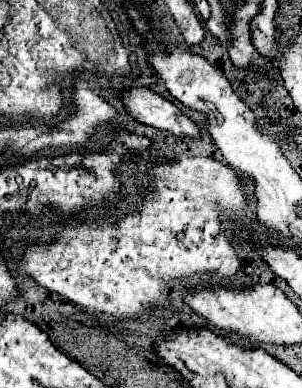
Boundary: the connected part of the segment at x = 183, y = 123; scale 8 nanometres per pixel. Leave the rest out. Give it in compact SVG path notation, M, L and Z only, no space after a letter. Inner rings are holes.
M131 88L123 94L123 104L129 116L137 122L149 124L159 130L173 132L175 136L199 138L199 124L187 118L173 102L161 98L147 88Z

